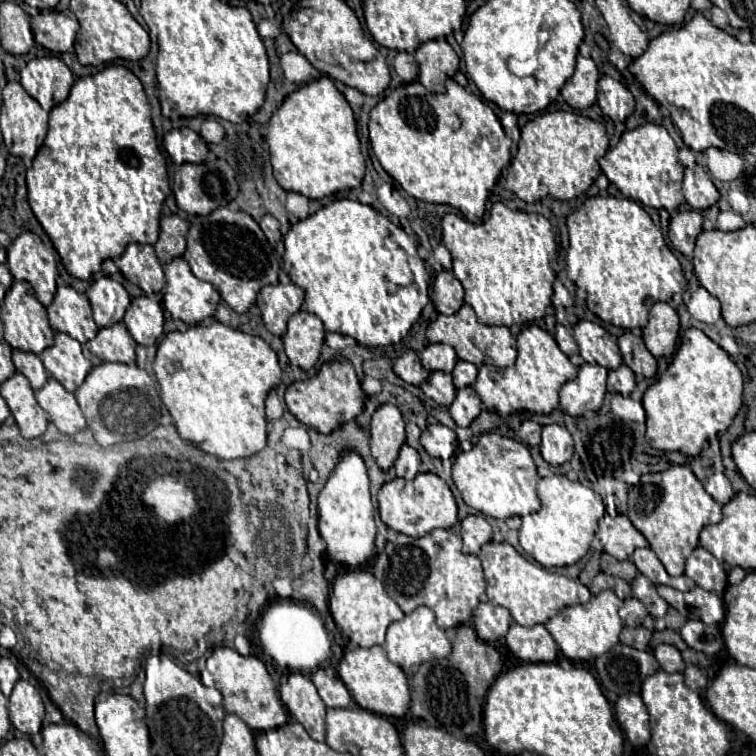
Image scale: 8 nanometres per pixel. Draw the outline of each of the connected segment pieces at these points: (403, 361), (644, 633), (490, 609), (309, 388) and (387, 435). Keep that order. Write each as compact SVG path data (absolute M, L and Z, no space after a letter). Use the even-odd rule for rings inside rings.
M409 350L401 358L397 358L395 364L393 364L393 370L395 370L395 374L399 378L403 378L405 382L415 384L415 386L419 386L429 376L429 372L421 366L419 354L415 350Z
M625 626L623 632L621 632L621 644L627 644L627 646L633 646L637 650L647 650L649 648L649 640L651 640L651 630L643 628L643 626L637 626L637 628L629 628Z
M481 602L473 612L473 624L481 640L495 642L507 634L511 626L511 614L503 606Z
M331 360L331 362L325 362L313 378L293 382L285 392L285 402L289 412L299 422L315 428L321 434L327 434L327 432L333 432L339 424L345 424L361 414L365 394L359 386L353 364L349 360Z
M381 404L371 420L371 452L383 472L387 472L405 442L405 422L395 404Z

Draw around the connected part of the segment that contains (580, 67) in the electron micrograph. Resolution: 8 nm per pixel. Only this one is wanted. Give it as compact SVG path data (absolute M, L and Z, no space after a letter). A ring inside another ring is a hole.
M579 54L575 74L561 88L561 96L571 108L577 110L589 108L597 96L597 82L599 82L599 70L595 62Z

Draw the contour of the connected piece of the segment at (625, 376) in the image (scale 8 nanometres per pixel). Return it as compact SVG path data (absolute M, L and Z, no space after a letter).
M621 364L615 370L609 370L609 380L607 380L607 390L611 394L623 394L629 396L635 388L635 374L631 372L631 368L627 368L625 364Z

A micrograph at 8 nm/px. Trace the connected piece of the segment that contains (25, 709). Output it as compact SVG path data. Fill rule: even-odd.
M19 680L11 692L9 718L13 726L23 734L37 734L41 730L45 708L39 692L25 680Z

